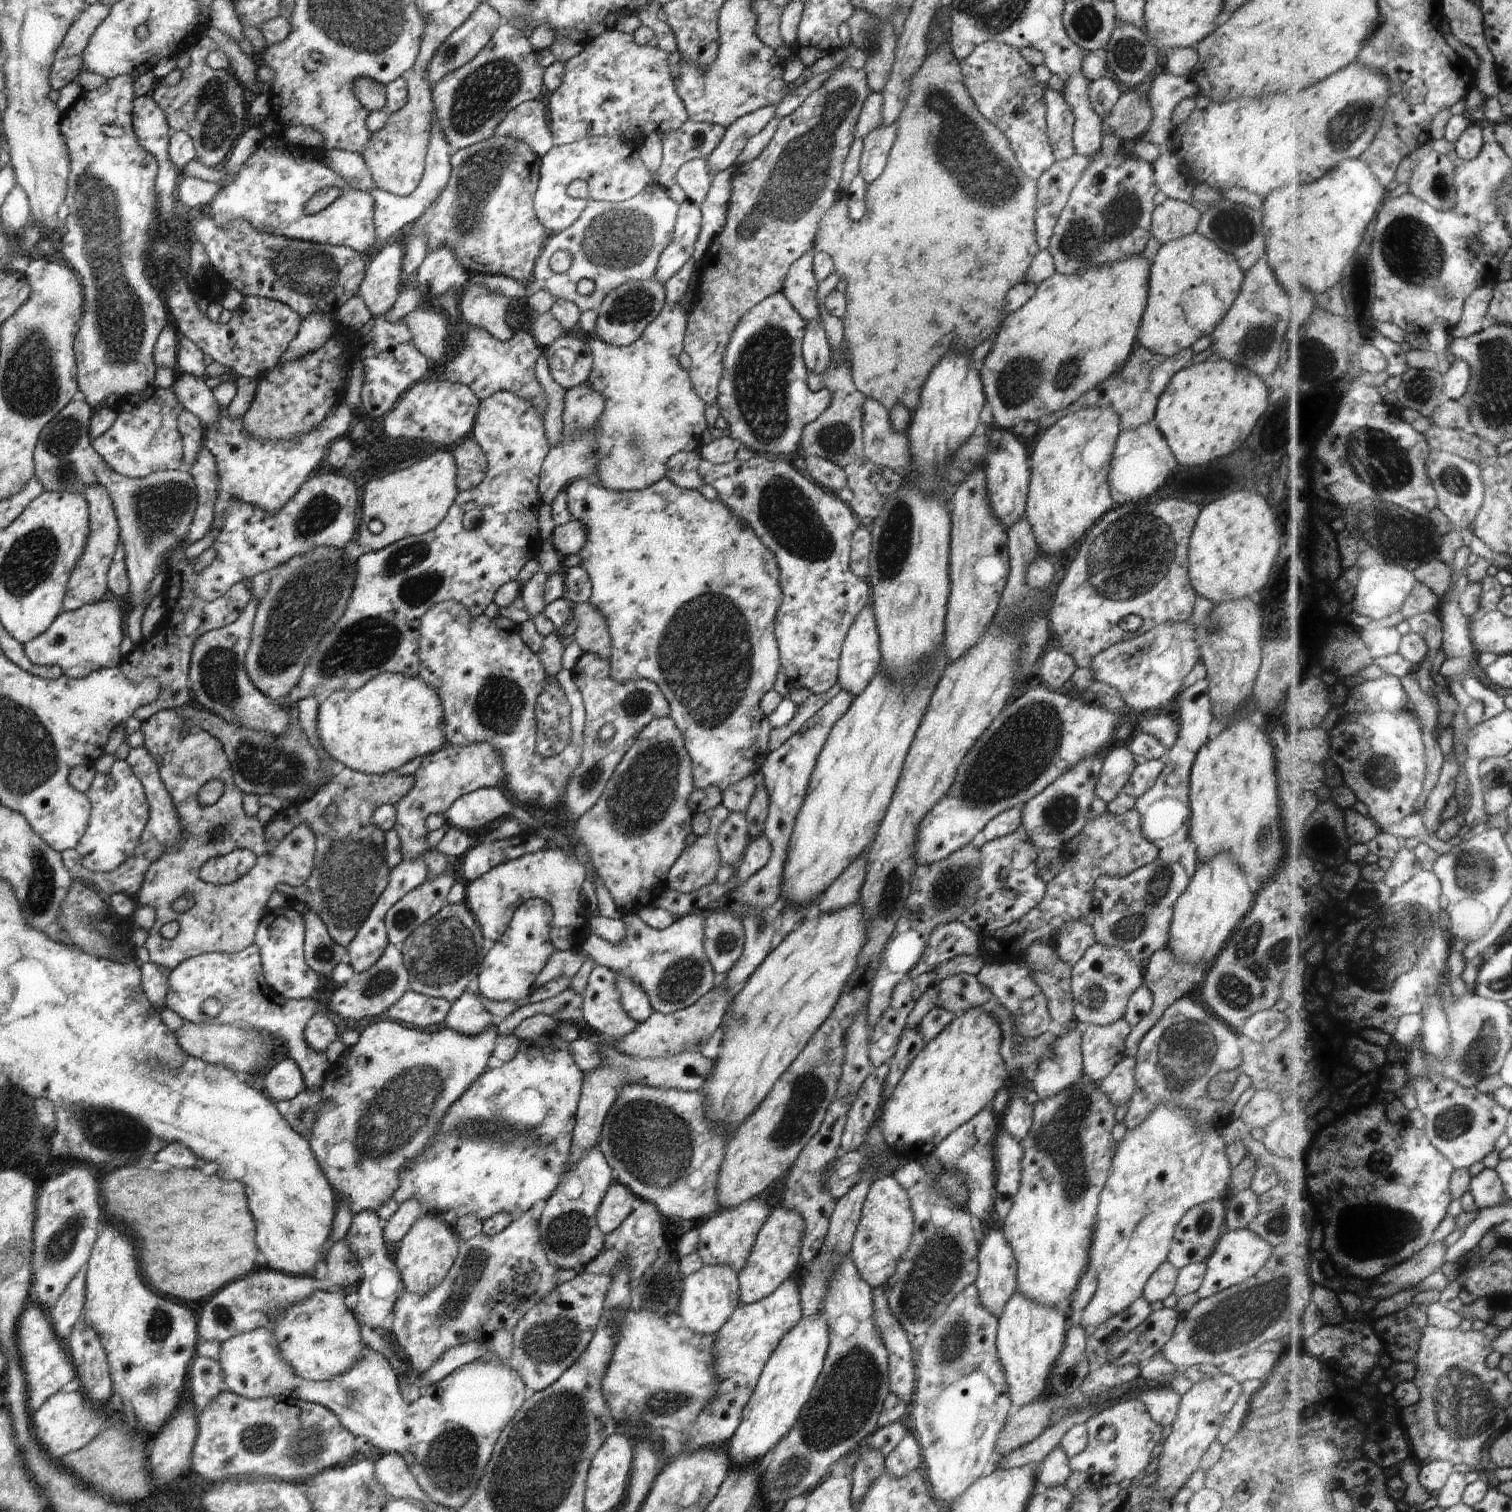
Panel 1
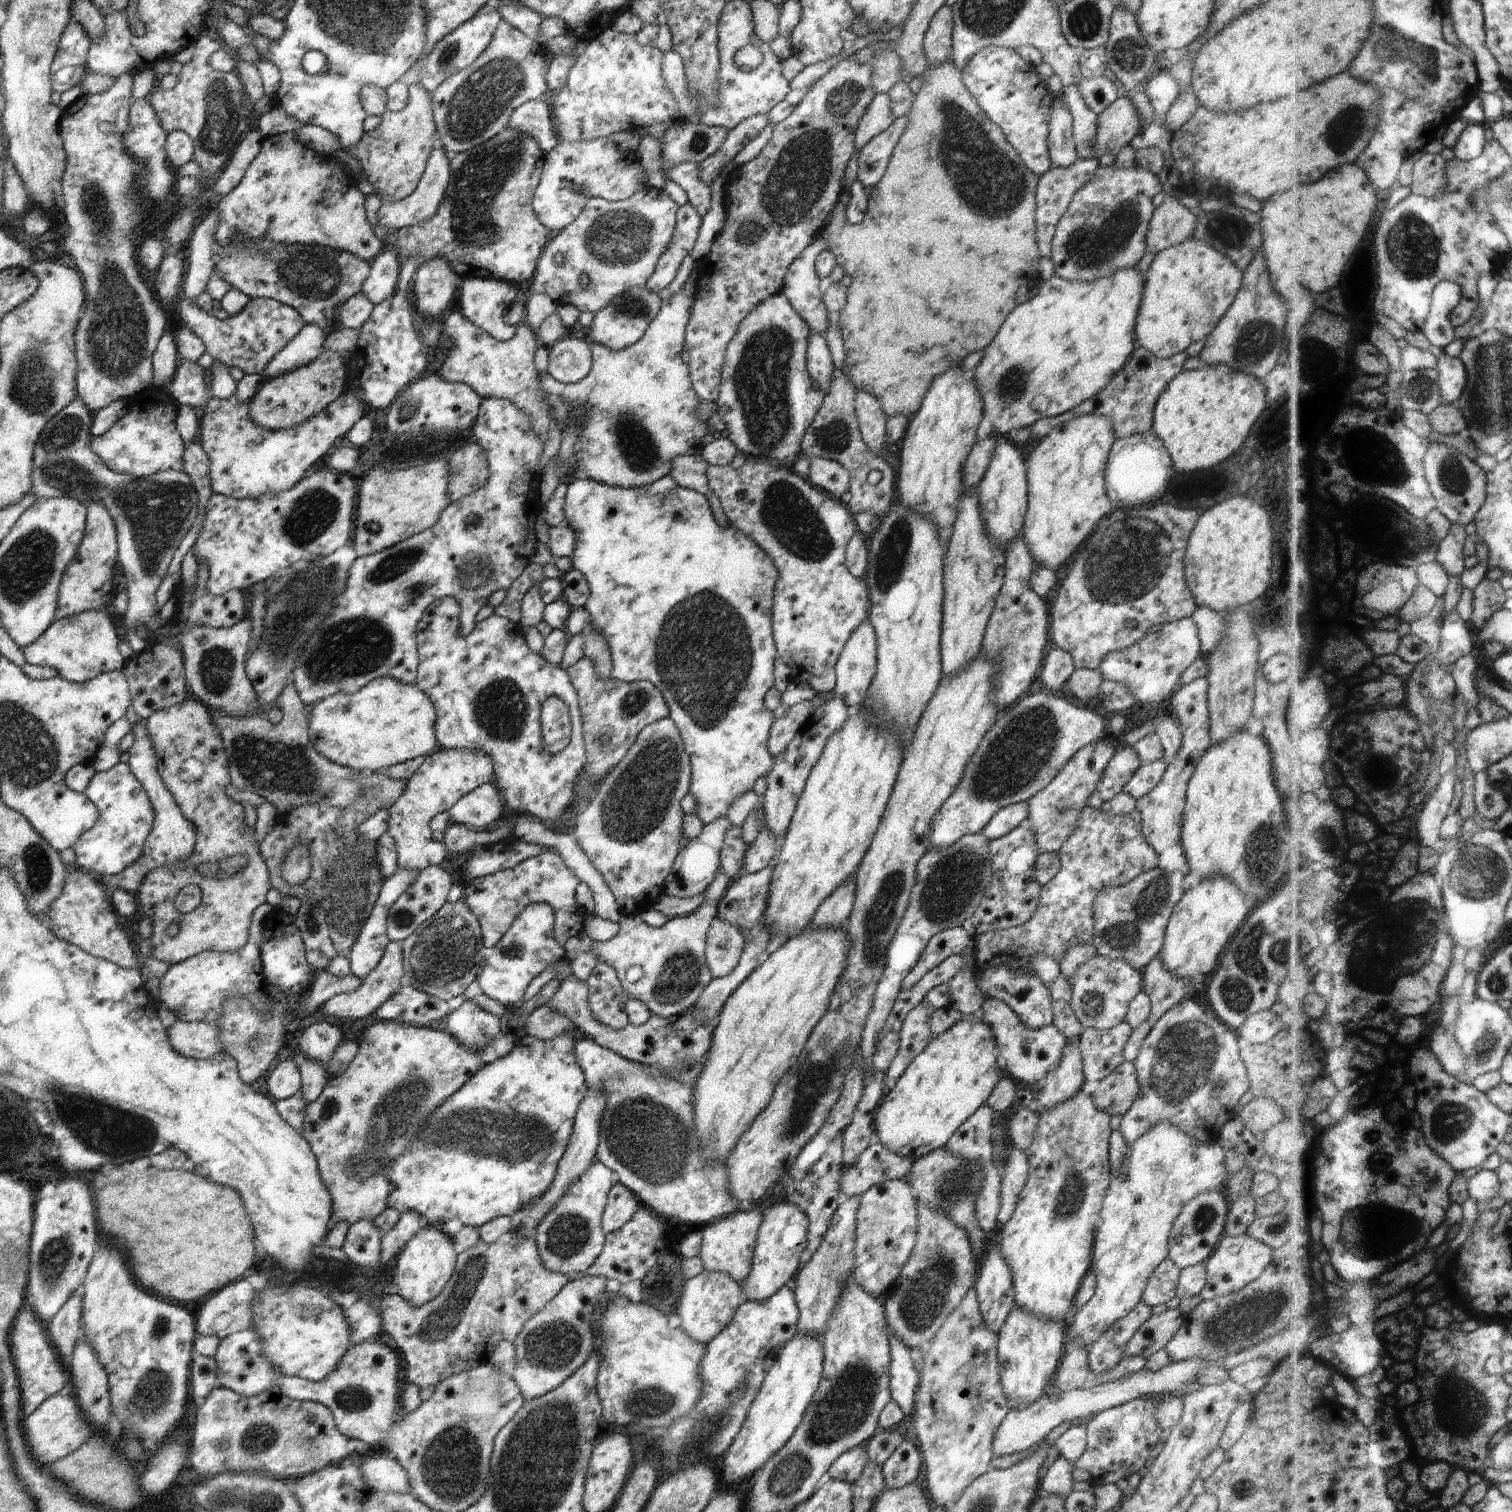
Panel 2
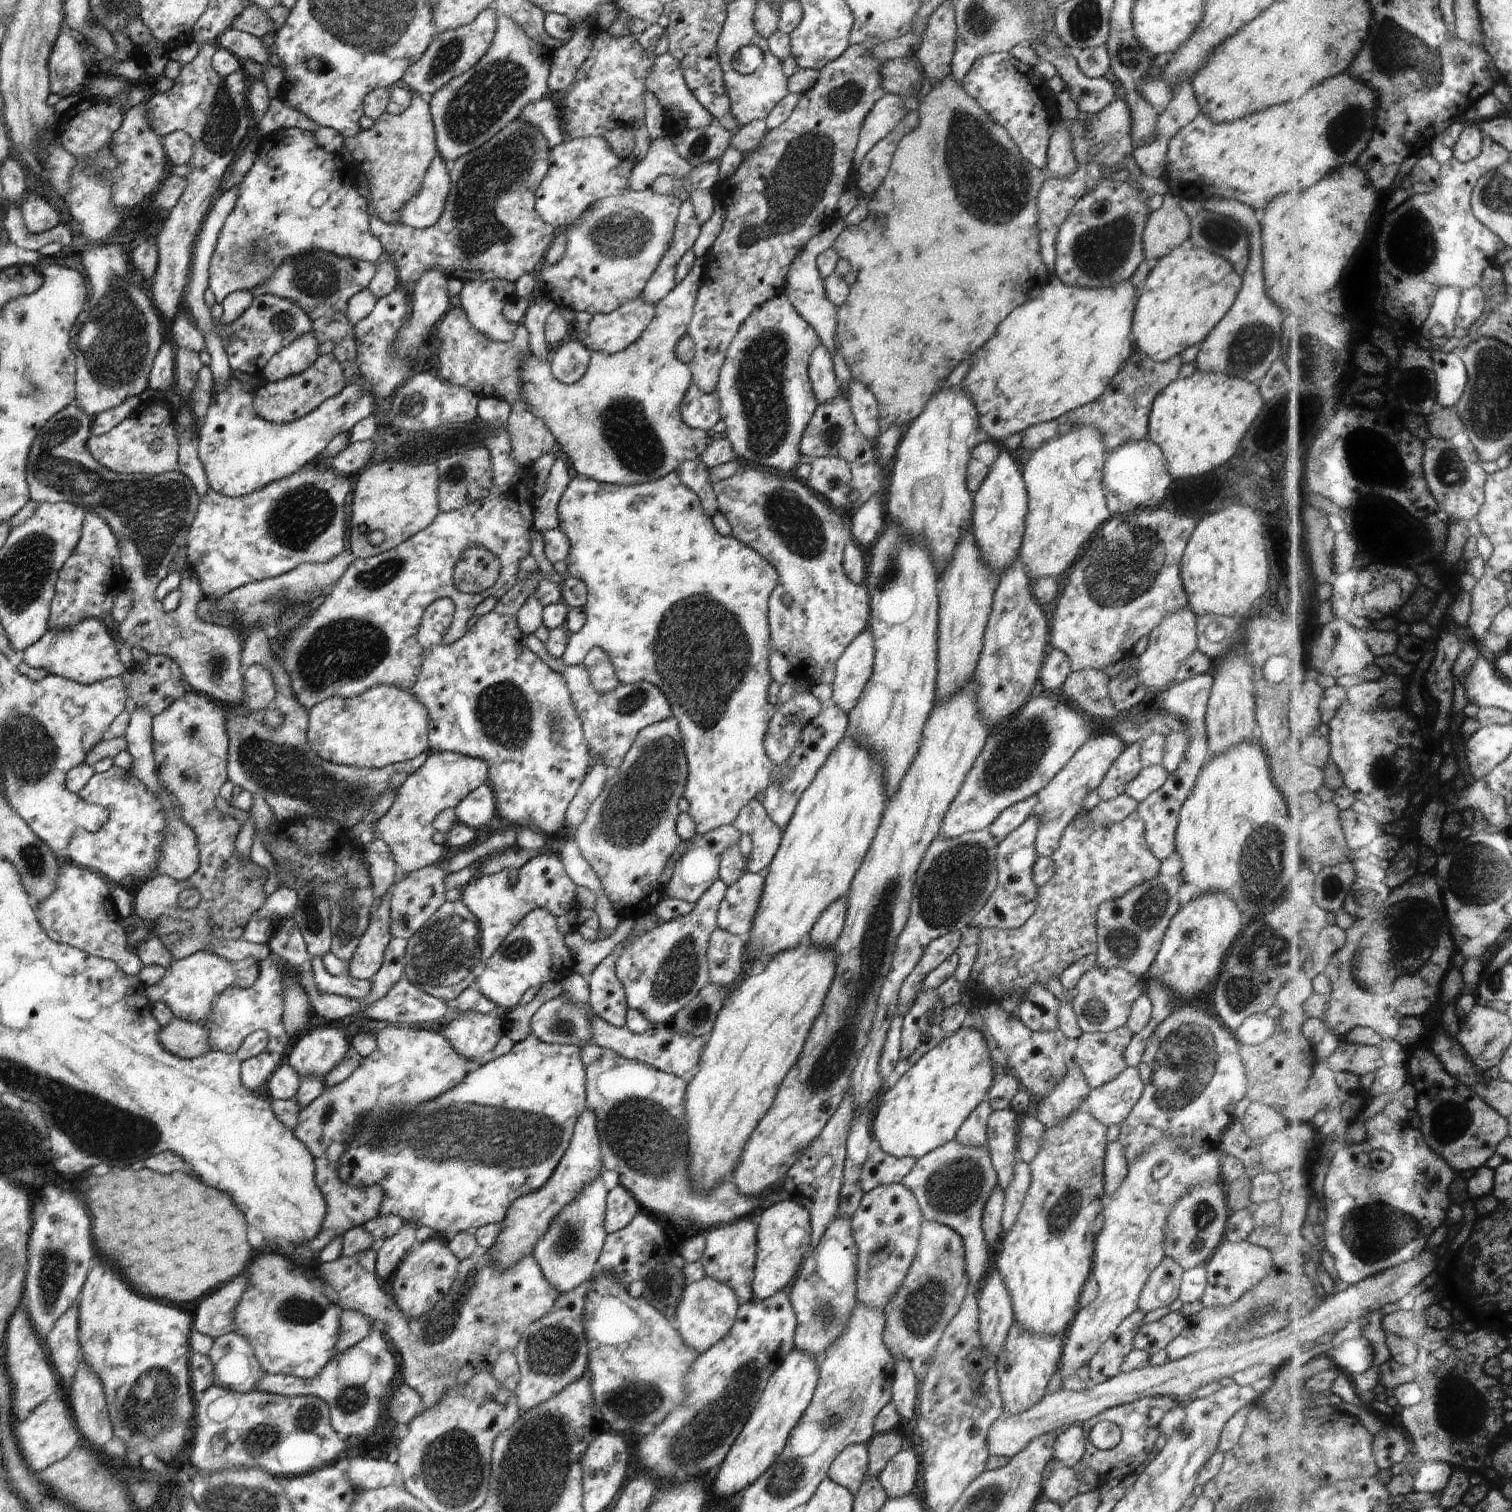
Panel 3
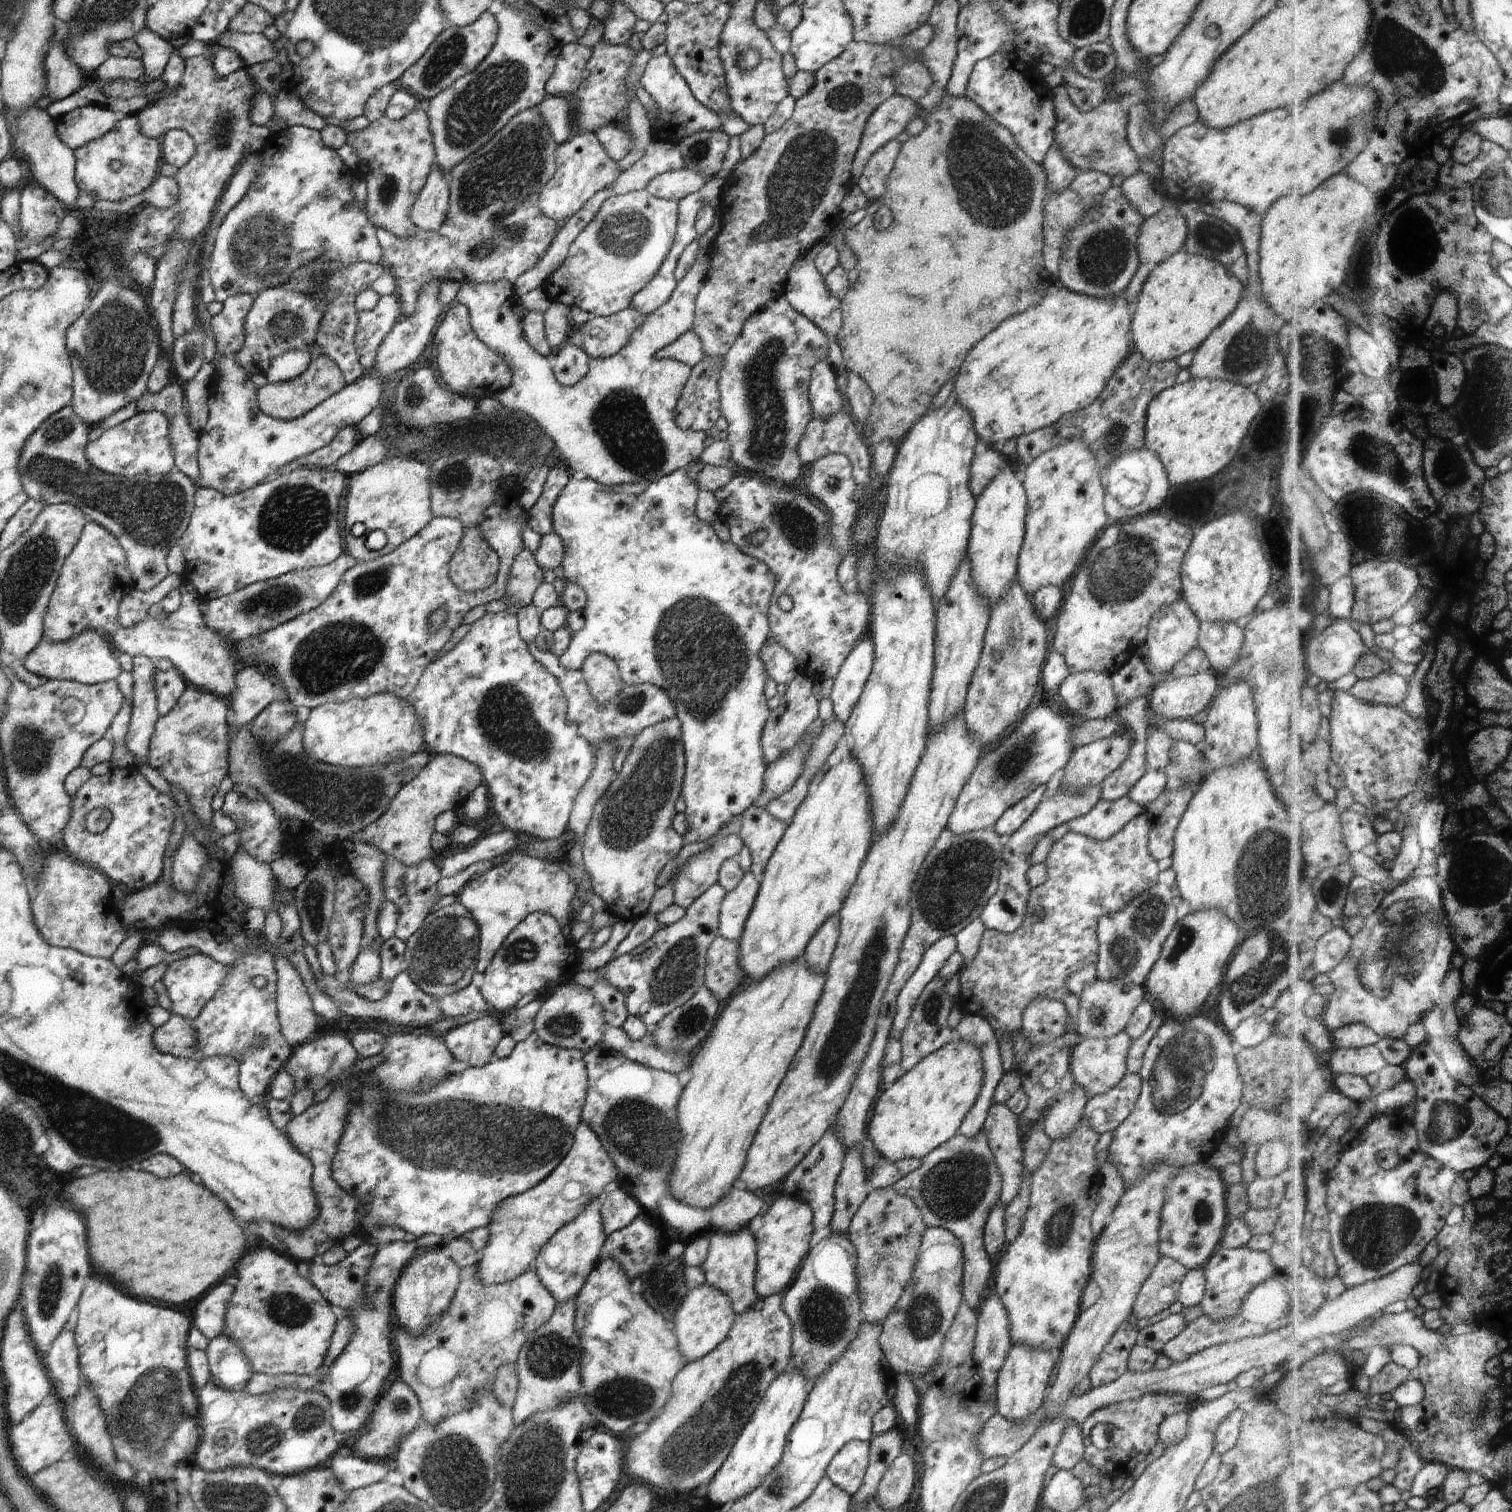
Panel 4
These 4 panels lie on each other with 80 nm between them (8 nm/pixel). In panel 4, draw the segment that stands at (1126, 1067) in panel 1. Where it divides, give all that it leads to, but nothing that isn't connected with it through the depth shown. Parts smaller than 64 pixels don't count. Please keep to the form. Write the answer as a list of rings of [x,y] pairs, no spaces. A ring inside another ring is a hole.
[[[1127,1072],[1126,1076],[1112,1090],[1088,1099],[1083,1112],[1086,1121],[1090,1119],[1096,1108],[1106,1112],[1106,1122],[1094,1127],[1094,1132],[1100,1135],[1104,1132],[1112,1132],[1128,1118],[1141,1093],[1141,1084],[1139,1075]]]

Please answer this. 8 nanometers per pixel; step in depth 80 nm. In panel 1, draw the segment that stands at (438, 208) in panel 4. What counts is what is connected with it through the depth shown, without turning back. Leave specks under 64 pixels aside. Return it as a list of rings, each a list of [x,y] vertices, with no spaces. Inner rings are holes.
[[[434,118],[432,124],[431,139],[427,148],[427,155],[425,156],[425,169],[416,190],[405,197],[393,195],[378,187],[367,190],[373,196],[375,202],[373,221],[375,224],[375,233],[377,234],[377,244],[369,254],[368,261],[372,260],[378,254],[379,250],[386,245],[386,240],[392,234],[396,234],[406,224],[412,224],[412,222],[417,220],[416,218],[420,218],[427,211],[427,208],[441,196],[441,192],[447,185],[452,170],[451,155],[454,153],[454,148],[445,139],[444,133],[441,131],[436,118]]]

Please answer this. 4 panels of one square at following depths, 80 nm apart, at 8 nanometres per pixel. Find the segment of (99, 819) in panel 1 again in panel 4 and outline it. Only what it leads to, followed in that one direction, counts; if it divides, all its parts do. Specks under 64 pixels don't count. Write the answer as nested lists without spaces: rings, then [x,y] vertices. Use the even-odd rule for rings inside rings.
[[[135,766],[113,768],[104,775],[92,775],[74,794],[73,822],[64,827],[62,846],[72,858],[104,873],[114,884],[131,891],[145,889],[162,877],[164,852],[172,834],[176,803],[171,795],[152,787]],[[95,808],[109,810],[111,821],[99,835],[92,835],[82,822]]]

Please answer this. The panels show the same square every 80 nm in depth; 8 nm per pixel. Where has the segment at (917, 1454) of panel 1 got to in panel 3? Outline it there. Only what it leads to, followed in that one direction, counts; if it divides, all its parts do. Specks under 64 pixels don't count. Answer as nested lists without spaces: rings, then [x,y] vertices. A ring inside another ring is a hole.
[[[900,1450],[896,1456],[885,1464],[884,1470],[879,1474],[880,1486],[887,1494],[887,1500],[897,1499],[910,1495],[916,1480],[918,1480],[918,1466],[920,1458],[910,1450]]]

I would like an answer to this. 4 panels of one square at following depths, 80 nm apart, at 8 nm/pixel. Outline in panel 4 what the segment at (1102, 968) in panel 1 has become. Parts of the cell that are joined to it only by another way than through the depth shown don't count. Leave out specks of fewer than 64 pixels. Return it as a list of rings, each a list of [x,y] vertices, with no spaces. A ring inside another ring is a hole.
[[[1097,978],[1094,983],[1086,986],[1079,998],[1078,1022],[1074,1028],[1085,1039],[1105,1039],[1117,1035],[1125,1030],[1133,1012],[1145,998],[1147,993],[1144,987],[1126,984],[1121,979],[1101,981]]]

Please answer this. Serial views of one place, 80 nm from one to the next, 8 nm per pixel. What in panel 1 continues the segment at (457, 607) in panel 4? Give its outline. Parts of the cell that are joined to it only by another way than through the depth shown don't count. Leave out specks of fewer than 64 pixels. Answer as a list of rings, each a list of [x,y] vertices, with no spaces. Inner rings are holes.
[[[500,391],[487,399],[480,401],[478,412],[476,413],[475,423],[472,427],[472,434],[474,434],[474,441],[476,441],[480,448],[484,451],[487,458],[487,471],[484,480],[476,486],[475,489],[459,492],[448,509],[447,515],[442,519],[442,522],[436,526],[434,530],[418,535],[416,537],[406,537],[384,547],[382,550],[373,553],[364,553],[354,564],[356,567],[355,581],[352,589],[351,597],[347,600],[347,605],[344,609],[342,618],[336,622],[336,626],[328,632],[326,638],[319,640],[315,653],[307,660],[307,665],[304,667],[300,680],[298,681],[298,690],[301,699],[306,697],[321,698],[325,694],[331,694],[334,691],[347,690],[355,691],[366,682],[373,679],[375,676],[383,672],[398,673],[407,677],[418,677],[419,671],[419,638],[421,618],[424,613],[431,608],[432,605],[442,601],[458,601],[461,602],[470,612],[472,620],[477,616],[483,614],[486,607],[493,602],[496,591],[506,583],[516,581],[520,570],[529,560],[538,559],[543,540],[538,531],[538,510],[542,505],[542,500],[538,492],[538,483],[540,480],[541,466],[549,451],[549,442],[546,438],[544,430],[544,423],[540,411],[528,400],[521,399],[513,392]]]

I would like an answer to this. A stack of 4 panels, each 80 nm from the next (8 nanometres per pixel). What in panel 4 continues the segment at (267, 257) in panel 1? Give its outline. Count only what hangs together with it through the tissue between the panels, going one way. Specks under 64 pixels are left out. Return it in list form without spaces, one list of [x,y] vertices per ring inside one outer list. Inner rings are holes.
[[[315,260],[309,265],[297,267],[289,281],[282,284],[289,289],[309,294],[325,304],[325,313],[321,318],[315,343],[322,348],[321,355],[330,358],[342,371],[343,379],[348,385],[366,374],[354,348],[354,334],[356,334],[356,324],[358,324],[355,298],[363,290],[370,289],[372,284],[385,273],[385,269],[386,266],[382,263],[373,265],[362,261],[351,265],[341,265],[336,261]]]

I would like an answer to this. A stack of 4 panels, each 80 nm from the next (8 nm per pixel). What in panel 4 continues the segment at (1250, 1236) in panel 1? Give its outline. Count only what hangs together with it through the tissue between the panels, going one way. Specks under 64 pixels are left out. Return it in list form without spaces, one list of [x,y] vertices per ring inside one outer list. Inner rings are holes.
[[[1220,1245],[1202,1269],[1206,1277],[1206,1290],[1200,1306],[1203,1314],[1217,1323],[1233,1317],[1238,1312],[1245,1294],[1270,1278],[1275,1272],[1275,1265],[1269,1252],[1253,1251],[1247,1246],[1229,1249]]]

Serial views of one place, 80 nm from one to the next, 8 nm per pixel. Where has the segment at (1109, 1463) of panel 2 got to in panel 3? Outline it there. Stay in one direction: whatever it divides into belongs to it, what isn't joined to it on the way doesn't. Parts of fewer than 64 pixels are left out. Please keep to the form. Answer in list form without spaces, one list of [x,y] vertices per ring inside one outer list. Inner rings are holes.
[[[1169,1396],[1144,1397],[1131,1403],[1109,1408],[1093,1416],[1080,1426],[1080,1428],[1084,1429],[1085,1436],[1085,1453],[1081,1458],[1081,1462],[1098,1472],[1100,1485],[1114,1478],[1122,1481],[1127,1476],[1134,1474],[1136,1468],[1138,1468],[1144,1460],[1153,1456],[1152,1450],[1154,1450],[1154,1444],[1156,1444],[1156,1440],[1158,1440],[1158,1436],[1160,1436],[1161,1433],[1159,1429],[1160,1421],[1170,1409],[1182,1405],[1184,1405],[1182,1399]],[[1103,1420],[1114,1422],[1122,1433],[1120,1443],[1115,1448],[1107,1451],[1094,1447],[1092,1441],[1089,1439],[1089,1432],[1092,1430],[1092,1427]]]

